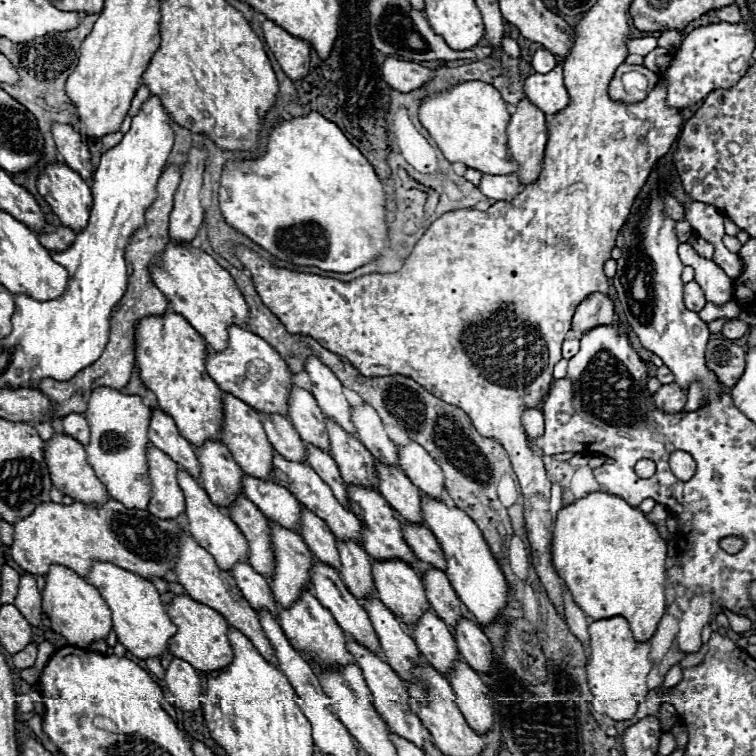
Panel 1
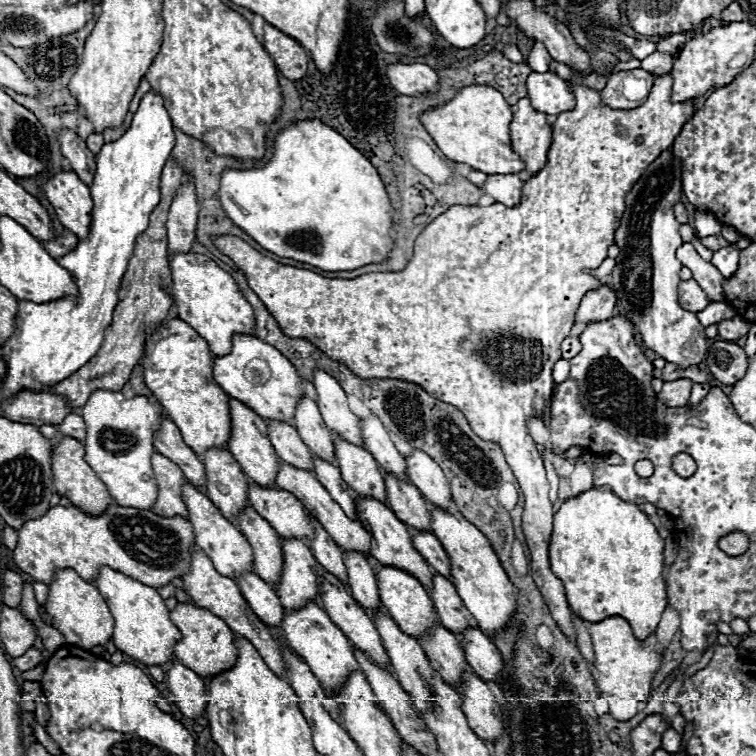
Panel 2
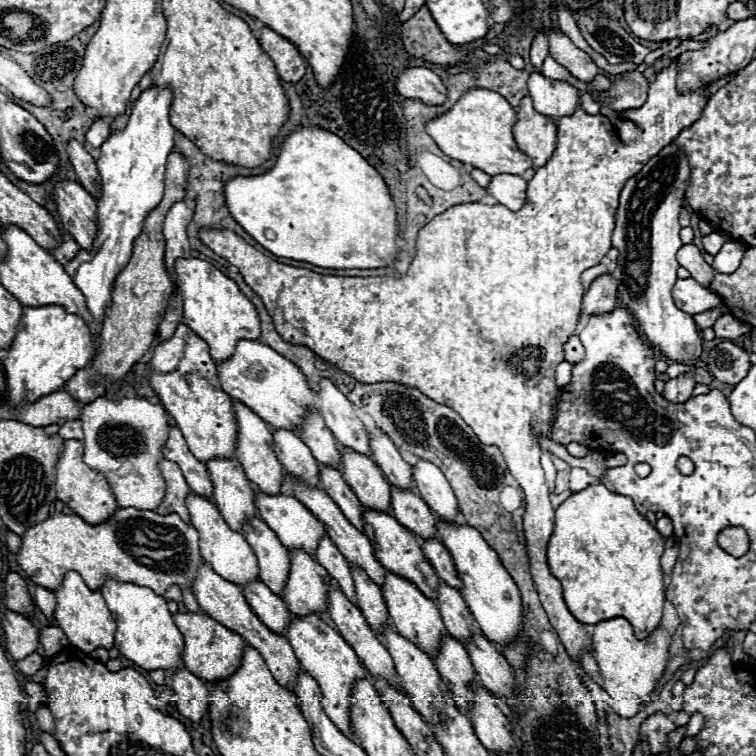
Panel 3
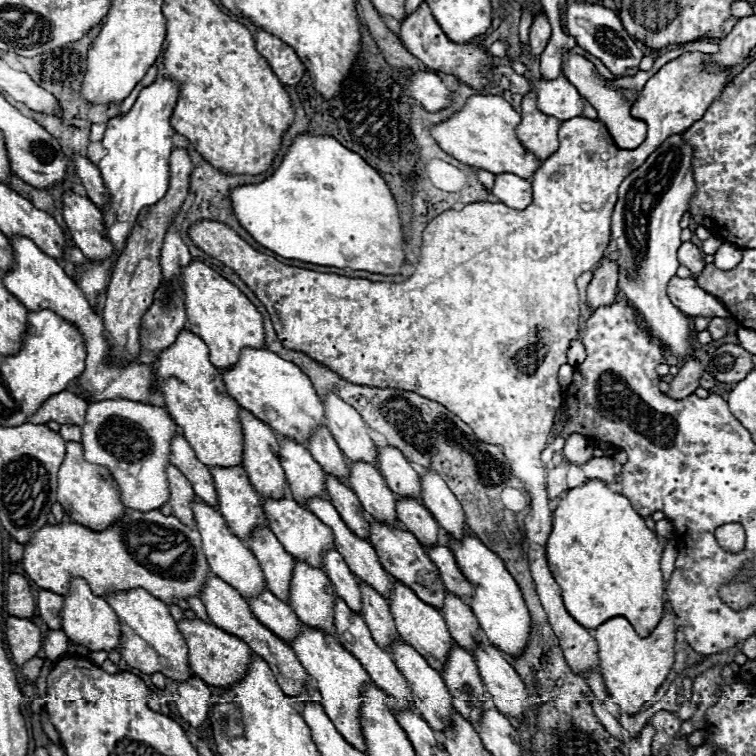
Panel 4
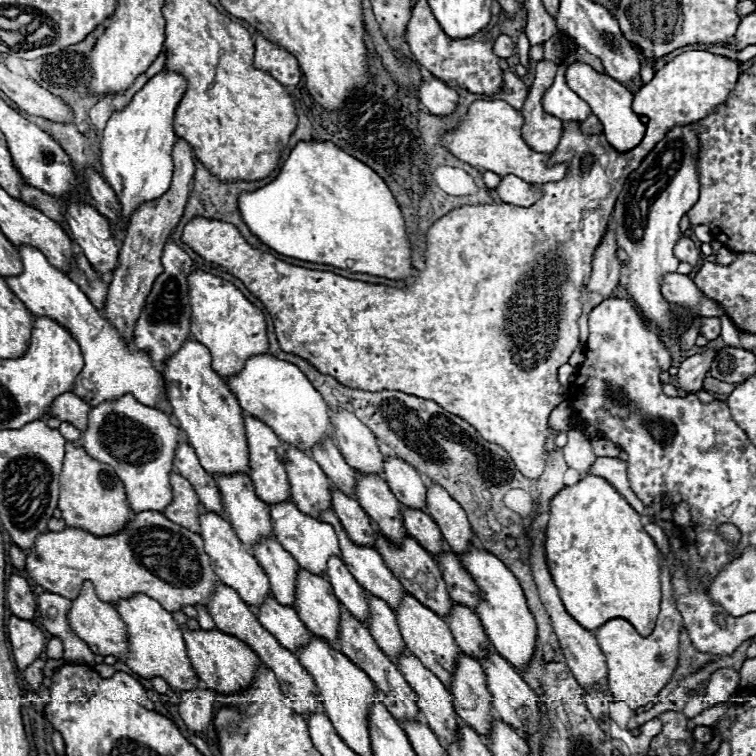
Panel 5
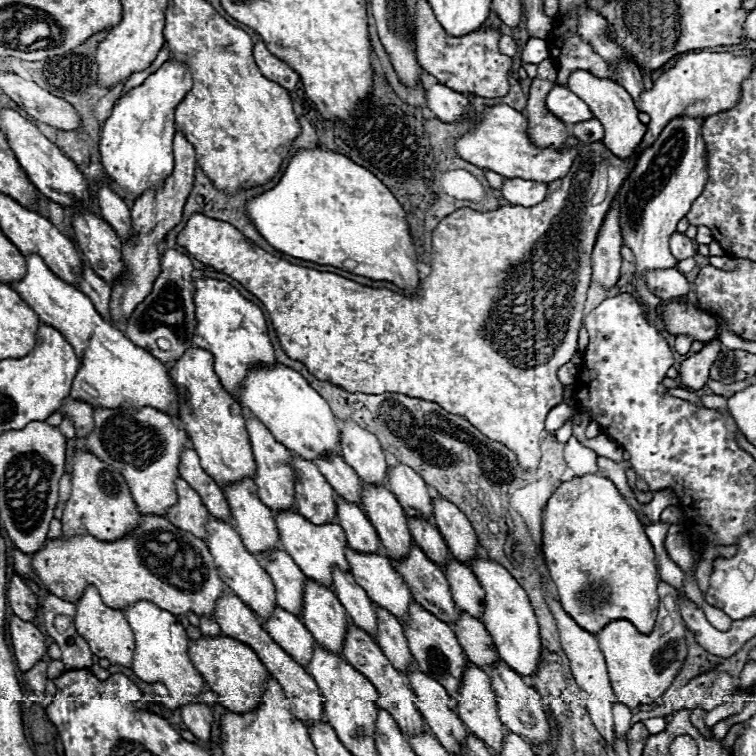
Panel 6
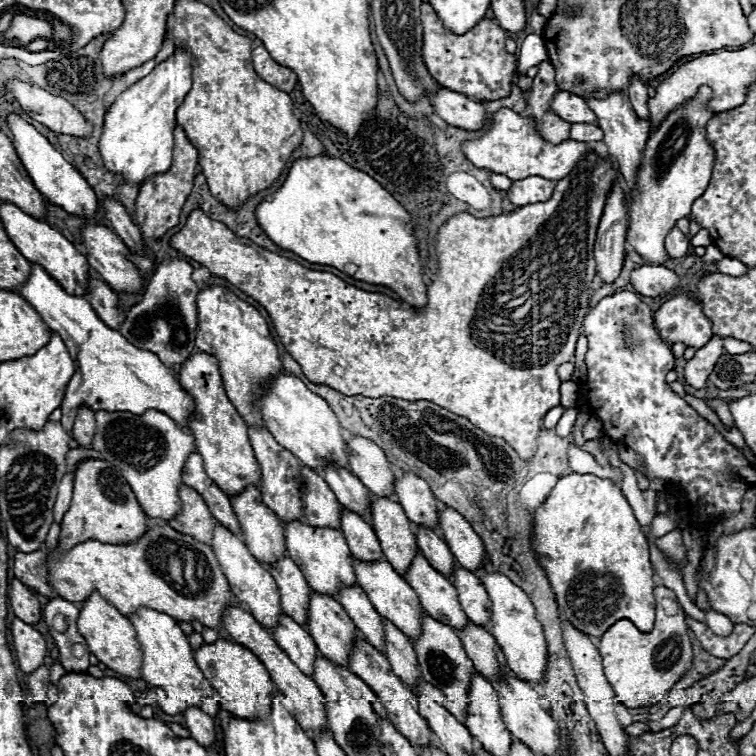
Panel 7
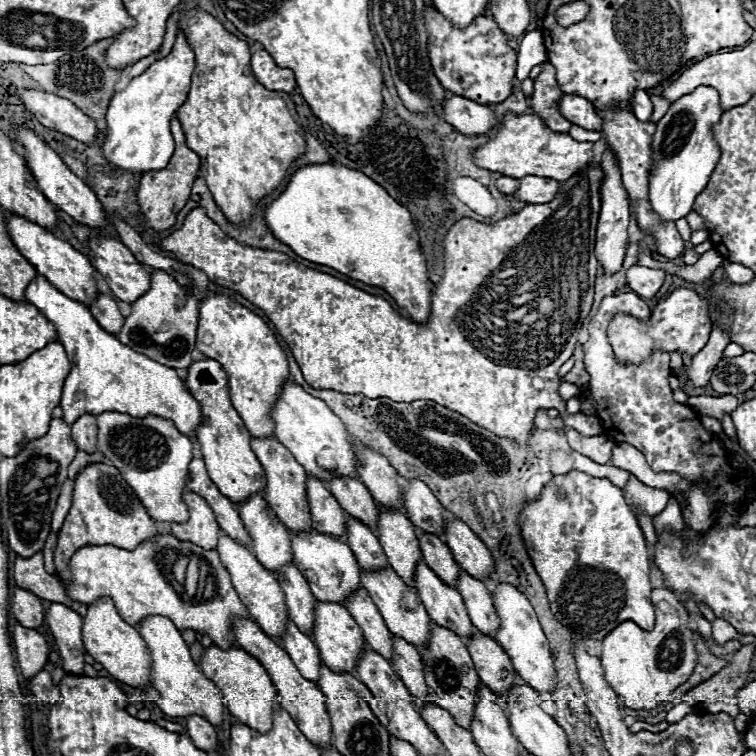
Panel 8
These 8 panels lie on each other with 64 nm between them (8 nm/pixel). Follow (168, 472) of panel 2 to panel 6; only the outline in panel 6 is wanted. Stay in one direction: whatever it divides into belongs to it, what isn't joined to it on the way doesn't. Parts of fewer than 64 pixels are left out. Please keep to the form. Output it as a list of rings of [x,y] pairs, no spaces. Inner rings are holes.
[[[182,478],[176,480],[176,492],[178,492],[178,504],[168,510],[168,520],[176,524],[176,528],[192,532],[200,540],[208,540],[206,534],[206,520],[208,510],[204,508],[200,496],[196,490],[192,490]]]

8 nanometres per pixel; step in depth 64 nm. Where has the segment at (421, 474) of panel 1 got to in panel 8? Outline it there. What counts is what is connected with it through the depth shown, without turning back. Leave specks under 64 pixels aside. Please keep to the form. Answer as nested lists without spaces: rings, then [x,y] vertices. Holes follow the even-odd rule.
[[[450,520],[446,524],[446,544],[454,554],[458,566],[472,578],[488,580],[494,572],[494,560],[484,546],[484,542],[460,520]]]

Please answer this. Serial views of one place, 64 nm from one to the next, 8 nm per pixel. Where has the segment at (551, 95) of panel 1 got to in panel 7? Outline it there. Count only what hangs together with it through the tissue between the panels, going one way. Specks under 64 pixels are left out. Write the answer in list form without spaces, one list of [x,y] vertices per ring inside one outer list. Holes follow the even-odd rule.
[[[560,90],[554,100],[552,100],[552,110],[566,122],[570,124],[598,124],[596,120],[596,114],[588,108],[586,100],[576,96],[576,94],[570,94],[570,92],[564,92]]]

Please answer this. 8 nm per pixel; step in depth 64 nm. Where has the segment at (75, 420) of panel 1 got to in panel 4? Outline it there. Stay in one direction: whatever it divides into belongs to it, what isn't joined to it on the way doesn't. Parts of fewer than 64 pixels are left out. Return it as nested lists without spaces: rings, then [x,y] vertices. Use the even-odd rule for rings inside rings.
[[[61,425],[60,434],[62,434],[62,438],[66,440],[66,442],[80,442],[81,441],[81,428],[76,425]]]

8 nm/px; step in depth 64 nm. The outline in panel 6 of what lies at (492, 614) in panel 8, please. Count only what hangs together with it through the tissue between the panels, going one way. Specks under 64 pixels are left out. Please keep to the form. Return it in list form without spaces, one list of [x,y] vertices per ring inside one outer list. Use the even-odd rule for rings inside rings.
[[[452,558],[448,562],[444,574],[446,574],[448,582],[450,582],[452,596],[454,596],[454,602],[458,604],[458,608],[468,612],[474,618],[482,618],[486,592],[480,586],[480,582],[476,580],[476,576],[472,574],[472,570]]]

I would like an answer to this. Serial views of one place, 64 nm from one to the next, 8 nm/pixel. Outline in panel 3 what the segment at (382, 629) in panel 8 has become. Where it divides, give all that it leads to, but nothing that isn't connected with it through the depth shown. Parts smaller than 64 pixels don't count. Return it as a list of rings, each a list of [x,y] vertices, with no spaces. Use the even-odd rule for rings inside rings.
[[[322,538],[320,546],[316,550],[316,560],[328,570],[328,574],[338,582],[340,590],[348,596],[348,600],[352,600],[352,604],[356,604],[356,592],[354,592],[354,580],[352,580],[352,572],[350,572],[350,564],[346,562],[346,558],[340,554],[340,550],[332,544],[330,538]]]

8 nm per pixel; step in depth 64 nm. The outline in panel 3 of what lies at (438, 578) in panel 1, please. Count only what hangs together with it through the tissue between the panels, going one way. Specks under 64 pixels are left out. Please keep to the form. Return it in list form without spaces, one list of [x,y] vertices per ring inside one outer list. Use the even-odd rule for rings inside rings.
[[[440,582],[436,604],[440,608],[448,634],[456,640],[468,642],[472,638],[472,634],[476,632],[476,628],[474,628],[474,618],[468,612],[468,606],[464,604],[464,598],[460,596],[460,592],[446,586],[444,582]]]

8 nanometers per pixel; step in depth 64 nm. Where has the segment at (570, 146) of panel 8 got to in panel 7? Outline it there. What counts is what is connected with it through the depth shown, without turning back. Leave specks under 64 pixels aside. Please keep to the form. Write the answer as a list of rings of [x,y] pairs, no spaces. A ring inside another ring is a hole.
[[[510,108],[498,110],[486,124],[486,134],[482,138],[464,142],[462,150],[474,166],[496,172],[496,174],[504,174],[512,180],[522,180],[528,176],[540,176],[546,180],[562,180],[564,176],[568,176],[568,172],[572,172],[572,168],[580,162],[580,158],[586,152],[592,152],[588,142],[576,142],[568,138],[560,144],[552,144],[544,140],[538,134],[536,124],[530,116],[524,118]]]

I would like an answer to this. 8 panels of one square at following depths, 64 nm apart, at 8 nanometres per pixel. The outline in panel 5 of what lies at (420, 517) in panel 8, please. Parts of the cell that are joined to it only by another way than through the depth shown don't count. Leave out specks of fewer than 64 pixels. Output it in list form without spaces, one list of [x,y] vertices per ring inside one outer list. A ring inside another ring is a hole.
[[[386,458],[384,480],[402,506],[408,504],[408,508],[426,510],[426,484],[410,464],[400,458]]]

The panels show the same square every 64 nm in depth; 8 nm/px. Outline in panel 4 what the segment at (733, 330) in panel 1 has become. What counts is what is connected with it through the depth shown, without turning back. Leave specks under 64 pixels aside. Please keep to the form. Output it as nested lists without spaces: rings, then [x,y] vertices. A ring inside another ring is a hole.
[[[712,318],[706,330],[710,332],[712,340],[720,340],[720,338],[722,338],[722,336],[726,336],[726,332],[728,332],[728,326],[726,326],[726,318]]]

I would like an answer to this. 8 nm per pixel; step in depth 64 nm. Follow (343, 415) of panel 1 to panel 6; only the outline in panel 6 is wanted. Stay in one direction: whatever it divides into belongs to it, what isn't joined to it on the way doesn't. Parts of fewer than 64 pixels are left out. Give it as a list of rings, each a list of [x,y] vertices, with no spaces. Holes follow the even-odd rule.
[[[342,422],[342,458],[348,466],[354,468],[354,472],[366,482],[376,486],[386,486],[386,472],[388,464],[384,460],[384,452],[370,432],[360,428],[354,422]]]

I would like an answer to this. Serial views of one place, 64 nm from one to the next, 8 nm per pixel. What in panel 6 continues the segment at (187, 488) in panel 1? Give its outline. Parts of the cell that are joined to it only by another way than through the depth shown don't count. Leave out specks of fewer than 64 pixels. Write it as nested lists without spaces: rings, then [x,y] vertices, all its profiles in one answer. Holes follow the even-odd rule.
[[[208,518],[206,522],[206,530],[208,530],[208,548],[214,556],[216,568],[220,578],[226,582],[226,586],[244,602],[248,604],[248,608],[252,608],[260,618],[268,620],[268,616],[272,616],[272,608],[276,608],[276,588],[272,584],[272,578],[266,574],[266,570],[258,564],[256,556],[252,556],[246,546],[242,544],[238,532],[226,524],[220,522],[216,518]]]

